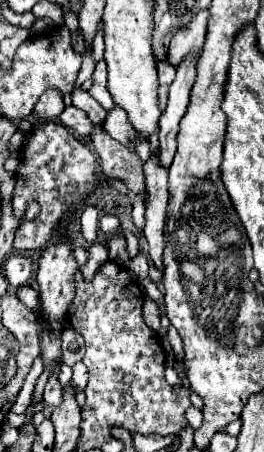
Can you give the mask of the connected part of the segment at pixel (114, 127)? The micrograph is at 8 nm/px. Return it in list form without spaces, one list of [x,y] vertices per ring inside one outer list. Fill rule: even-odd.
[[[114,104],[114,108],[108,112],[108,116],[104,120],[104,128],[108,130],[108,134],[112,138],[116,138],[118,142],[124,142],[126,146],[130,146],[130,150],[134,150],[134,144],[138,140],[138,132],[130,124],[126,110],[122,110],[118,104]]]

